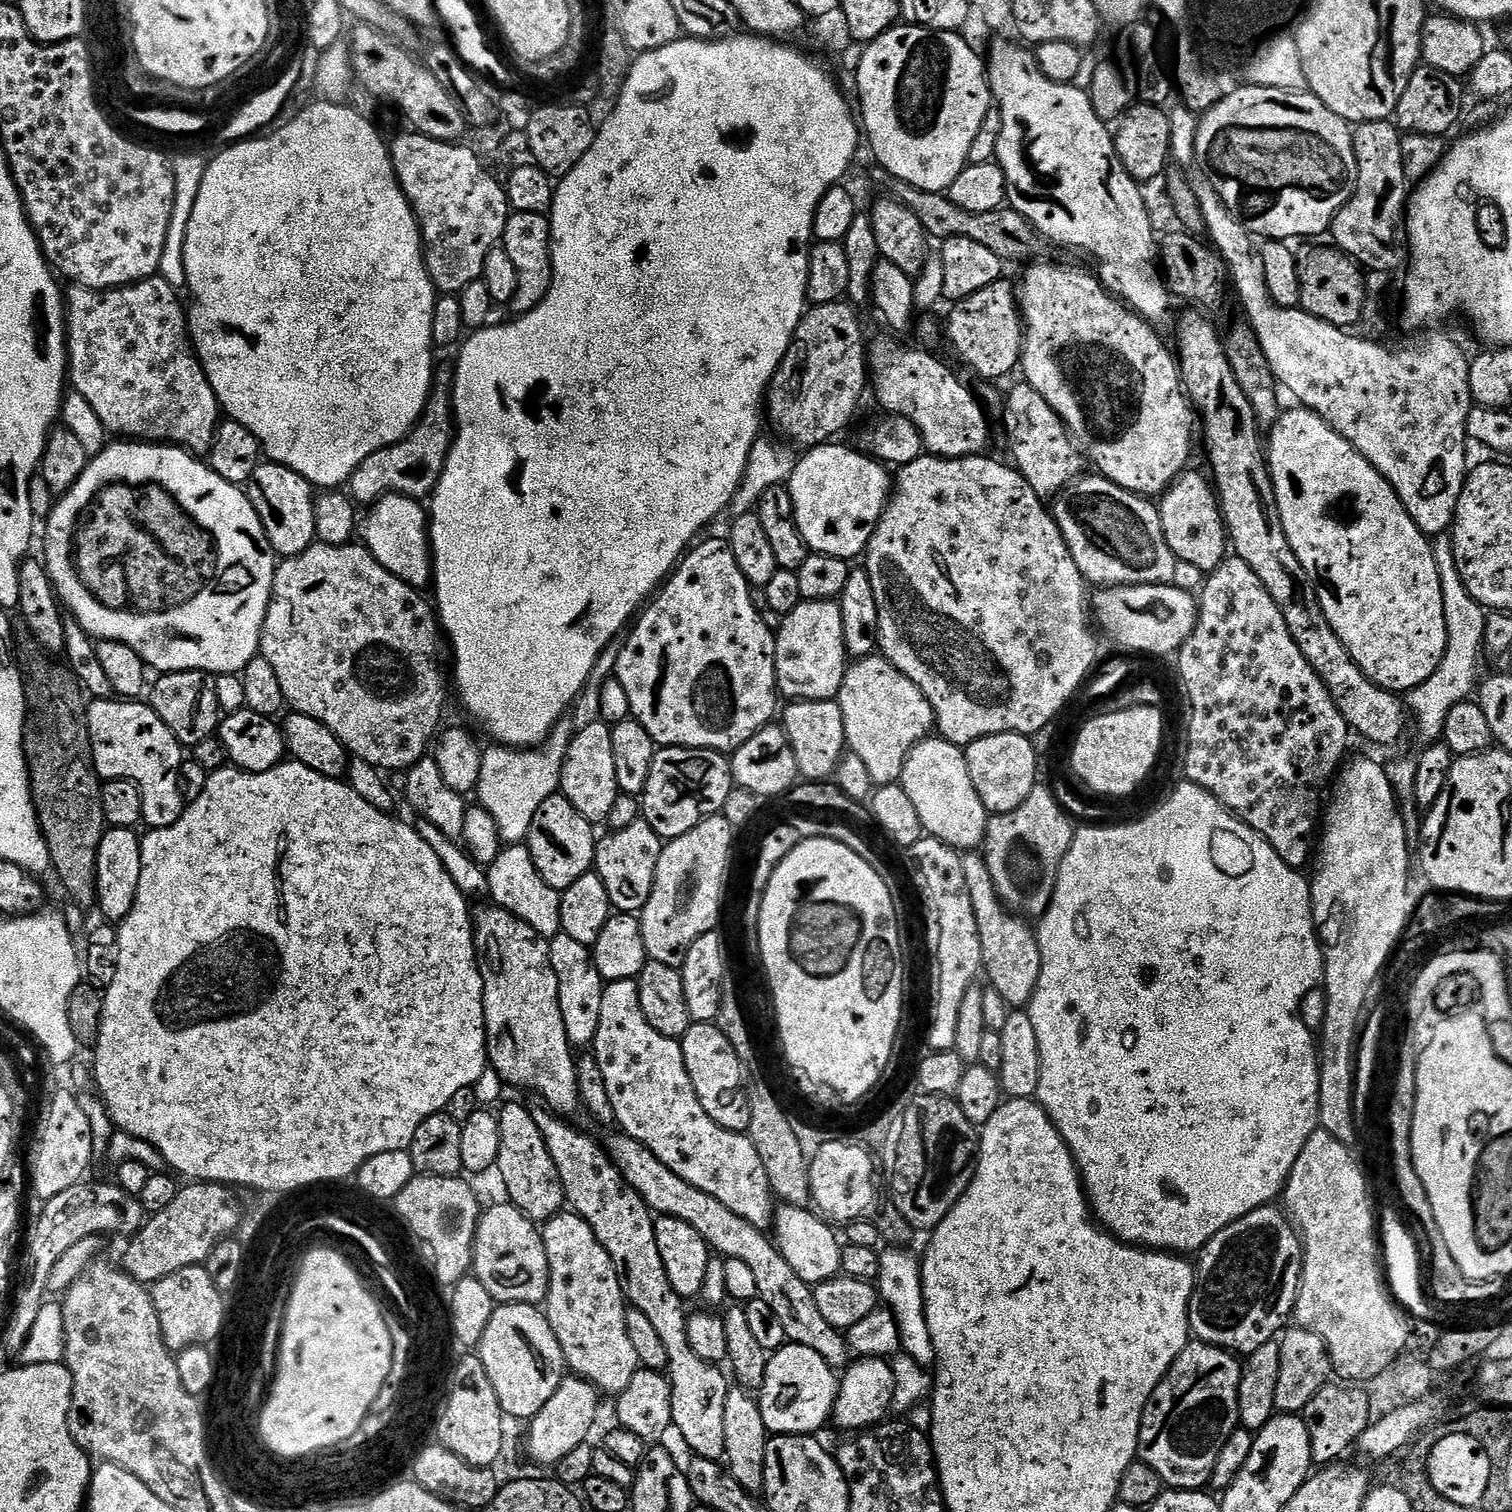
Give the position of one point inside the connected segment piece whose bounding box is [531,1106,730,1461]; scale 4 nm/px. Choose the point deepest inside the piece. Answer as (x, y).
(594, 1189)

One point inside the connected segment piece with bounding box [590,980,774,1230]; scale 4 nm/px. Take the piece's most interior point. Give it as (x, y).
(653, 1100)

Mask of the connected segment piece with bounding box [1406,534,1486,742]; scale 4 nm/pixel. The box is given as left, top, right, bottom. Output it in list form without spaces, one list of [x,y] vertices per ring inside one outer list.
[[[1451,535],[1435,537],[1434,551],[1438,574],[1442,582],[1442,602],[1446,614],[1448,645],[1438,670],[1434,670],[1434,674],[1430,674],[1430,678],[1426,678],[1426,682],[1422,682],[1406,696],[1407,711],[1414,724],[1420,727],[1421,734],[1426,738],[1425,741],[1428,742],[1436,742],[1443,737],[1446,714],[1450,714],[1450,710],[1454,710],[1456,704],[1465,703],[1471,697],[1468,696],[1471,692],[1473,695],[1477,691],[1478,679],[1476,680],[1476,675],[1480,672],[1480,652],[1485,651],[1484,623],[1486,621],[1484,605],[1479,604],[1472,597],[1470,590],[1466,590],[1466,586],[1462,582],[1462,574],[1458,574]]]

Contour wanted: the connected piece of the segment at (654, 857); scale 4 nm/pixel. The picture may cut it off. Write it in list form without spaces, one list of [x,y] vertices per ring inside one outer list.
[[[642,818],[626,826],[626,830],[609,831],[607,835],[601,835],[596,845],[594,870],[602,878],[606,894],[610,894],[610,902],[617,913],[639,914],[644,911],[654,886],[662,847],[660,835]]]

